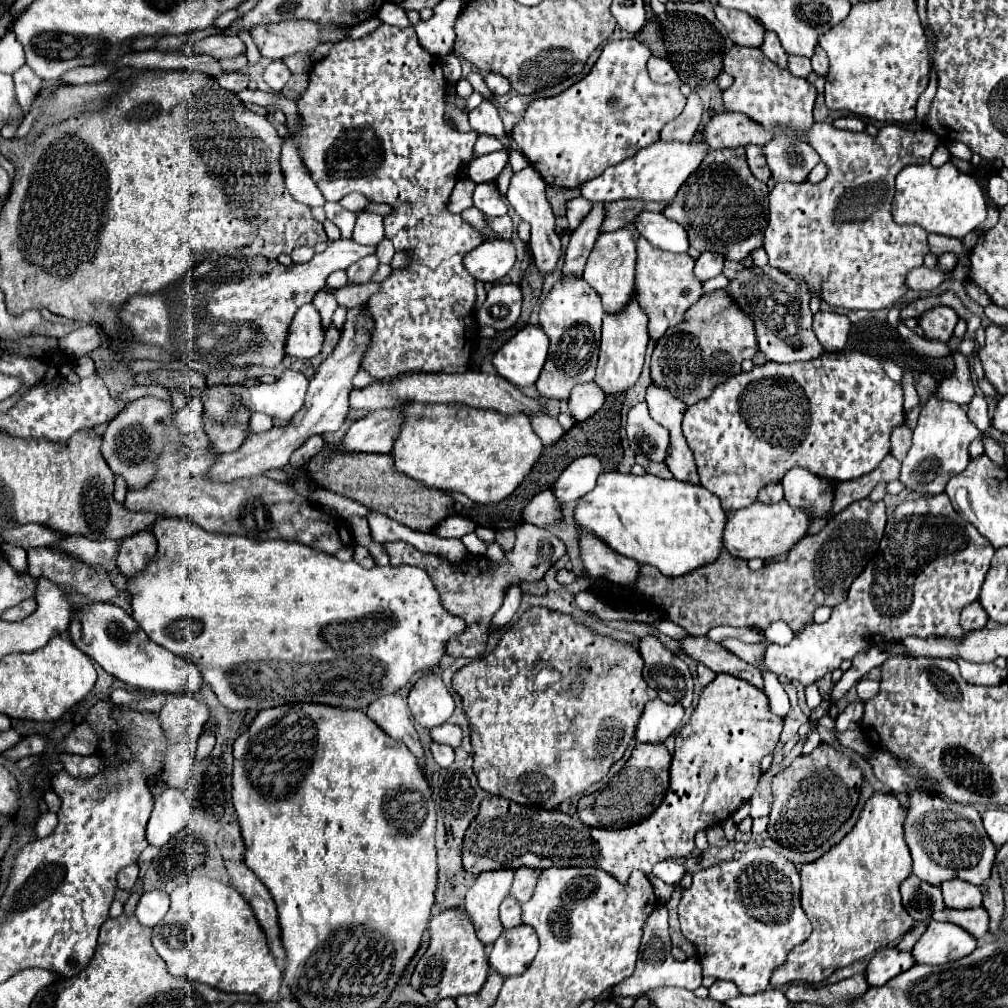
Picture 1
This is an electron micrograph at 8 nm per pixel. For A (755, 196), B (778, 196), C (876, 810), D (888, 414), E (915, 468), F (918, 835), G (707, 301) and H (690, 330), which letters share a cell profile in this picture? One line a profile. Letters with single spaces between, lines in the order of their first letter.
A
B
C
D
E
F
G H

